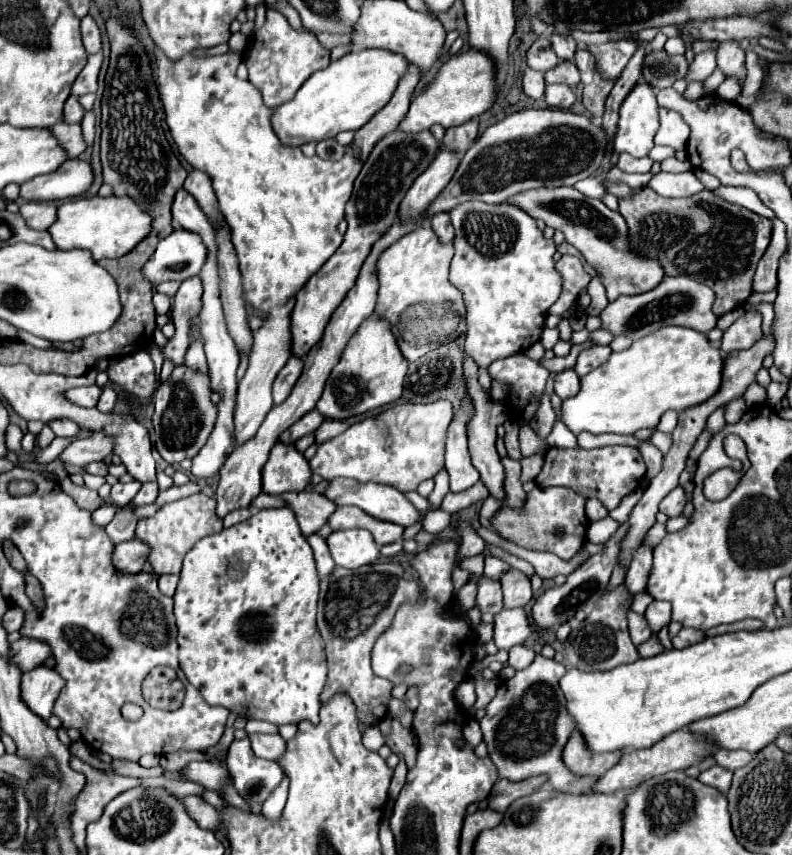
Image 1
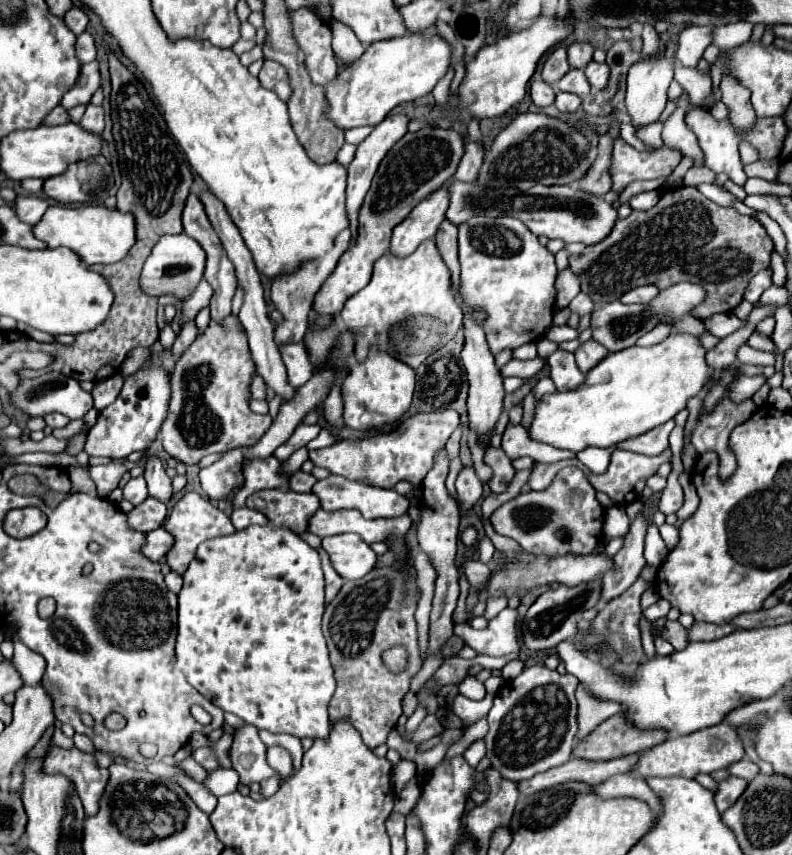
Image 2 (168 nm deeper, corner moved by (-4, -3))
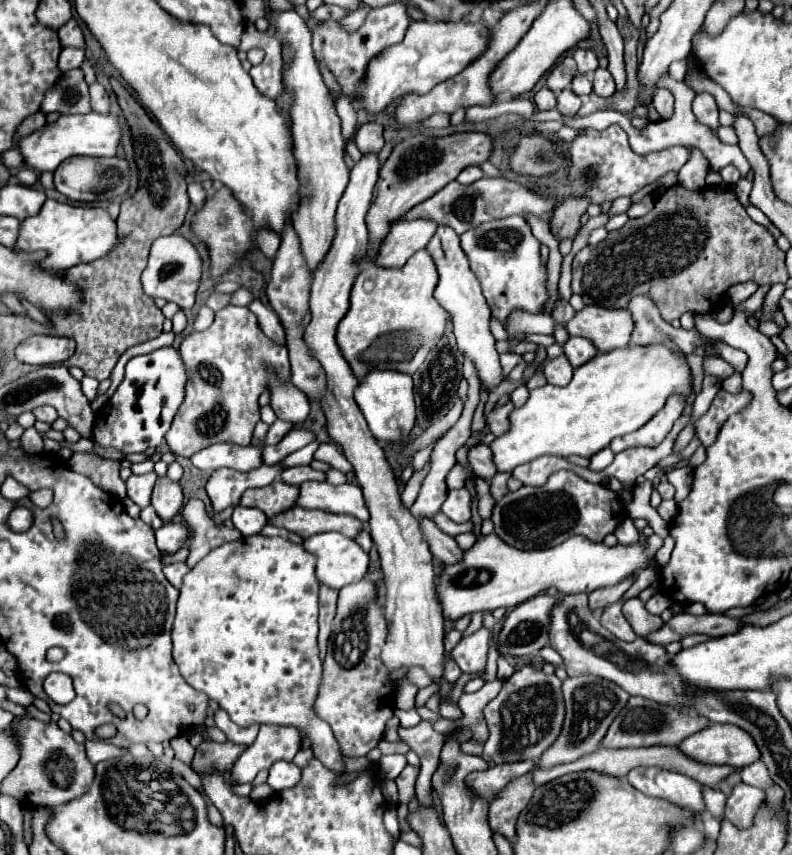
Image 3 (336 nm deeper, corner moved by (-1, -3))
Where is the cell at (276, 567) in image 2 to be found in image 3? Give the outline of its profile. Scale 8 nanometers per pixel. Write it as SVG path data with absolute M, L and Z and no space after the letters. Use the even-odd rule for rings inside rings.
M261 534L255 536L243 536L235 542L227 542L215 550L211 550L211 554L207 554L207 558L203 558L185 578L183 578L183 588L179 594L179 602L177 602L177 616L173 622L173 630L171 630L171 638L173 638L173 658L183 674L183 678L197 690L209 694L209 698L213 698L223 710L227 710L227 714L231 716L231 720L239 726L251 726L253 722L257 724L279 724L279 726L299 726L299 730L311 740L313 746L313 754L317 760L323 762L325 768L333 770L335 774L343 772L343 754L339 750L339 744L335 742L331 728L327 722L323 722L321 718L315 716L313 712L313 704L317 698L317 690L319 690L319 682L321 682L321 670L323 664L319 660L319 648L317 648L317 592L319 592L320 584L315 578L315 556L307 554L303 550L301 544L293 544L289 540L283 538L265 538Z

